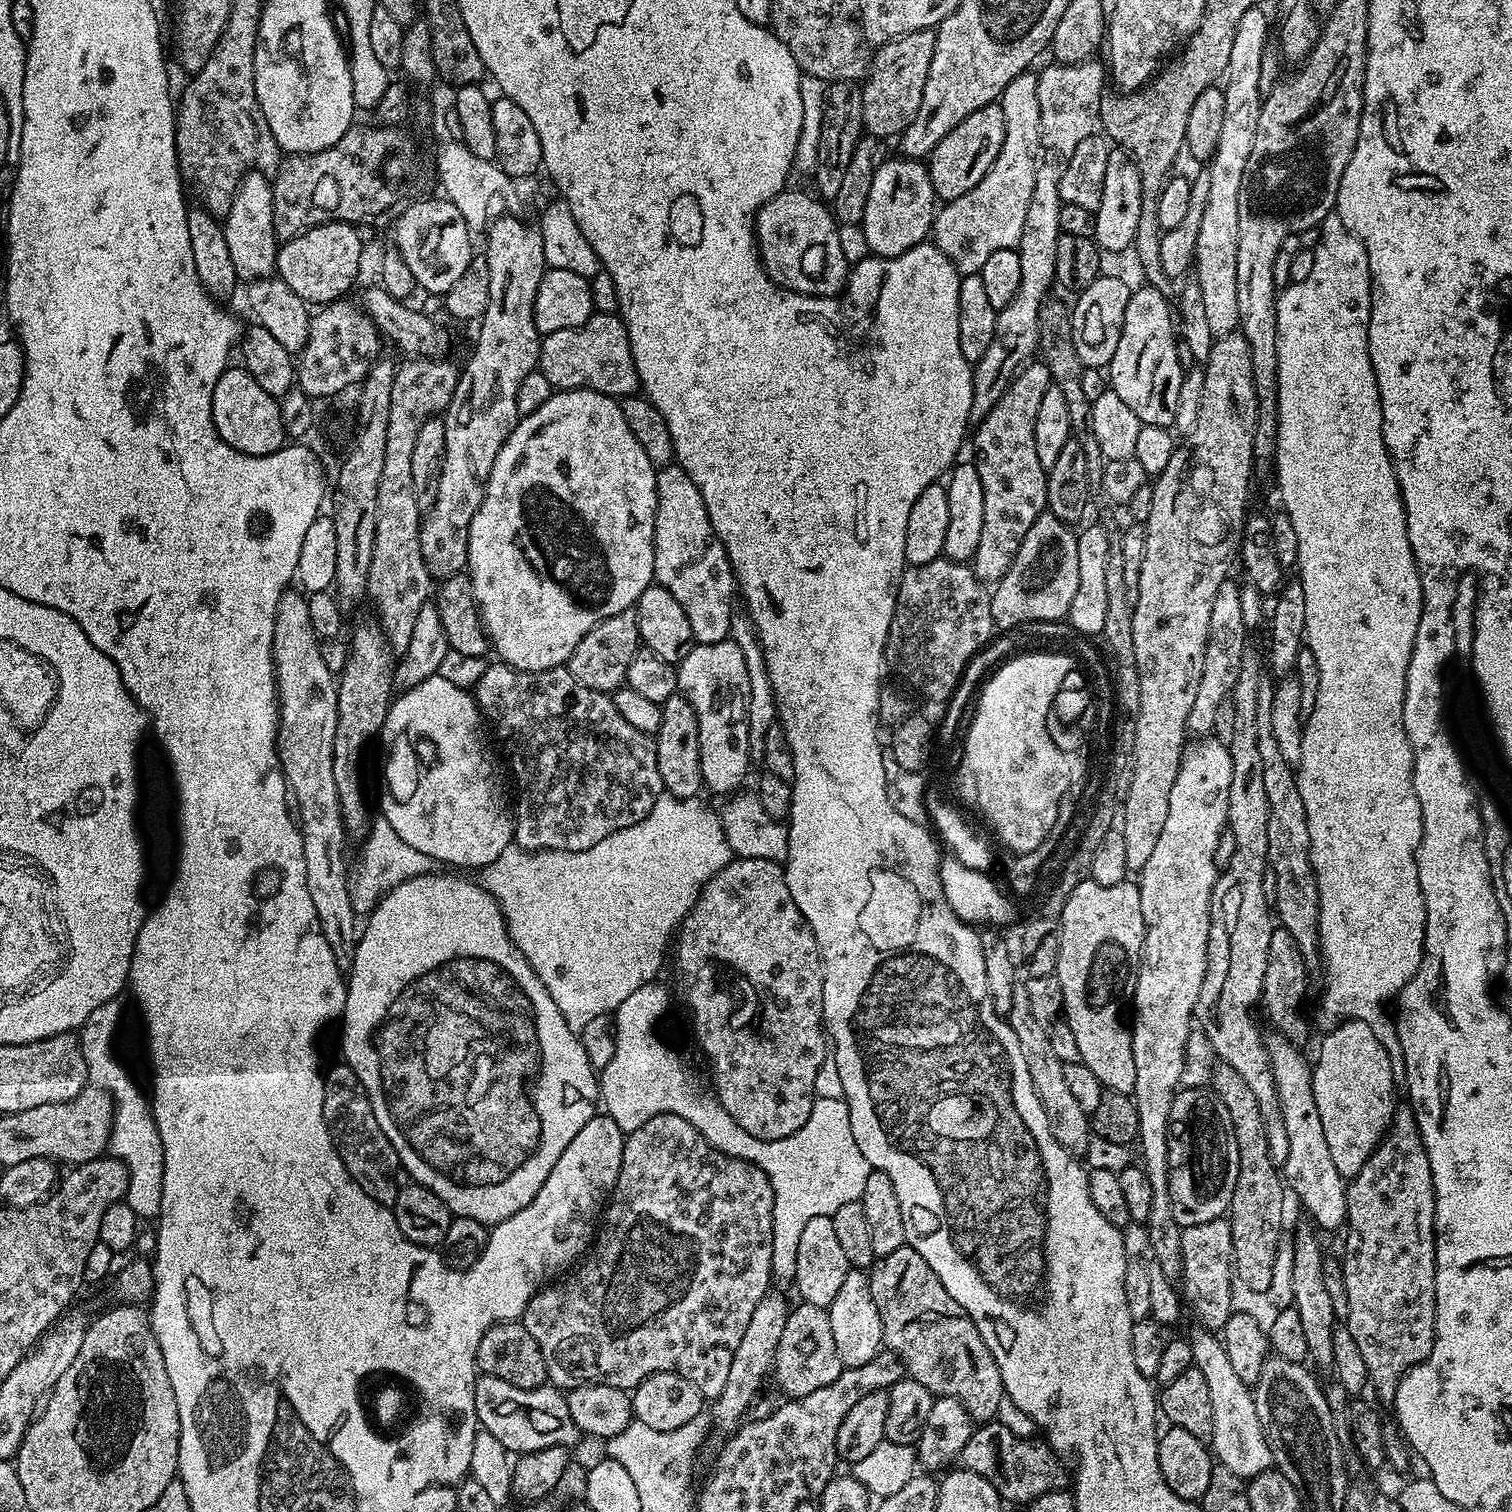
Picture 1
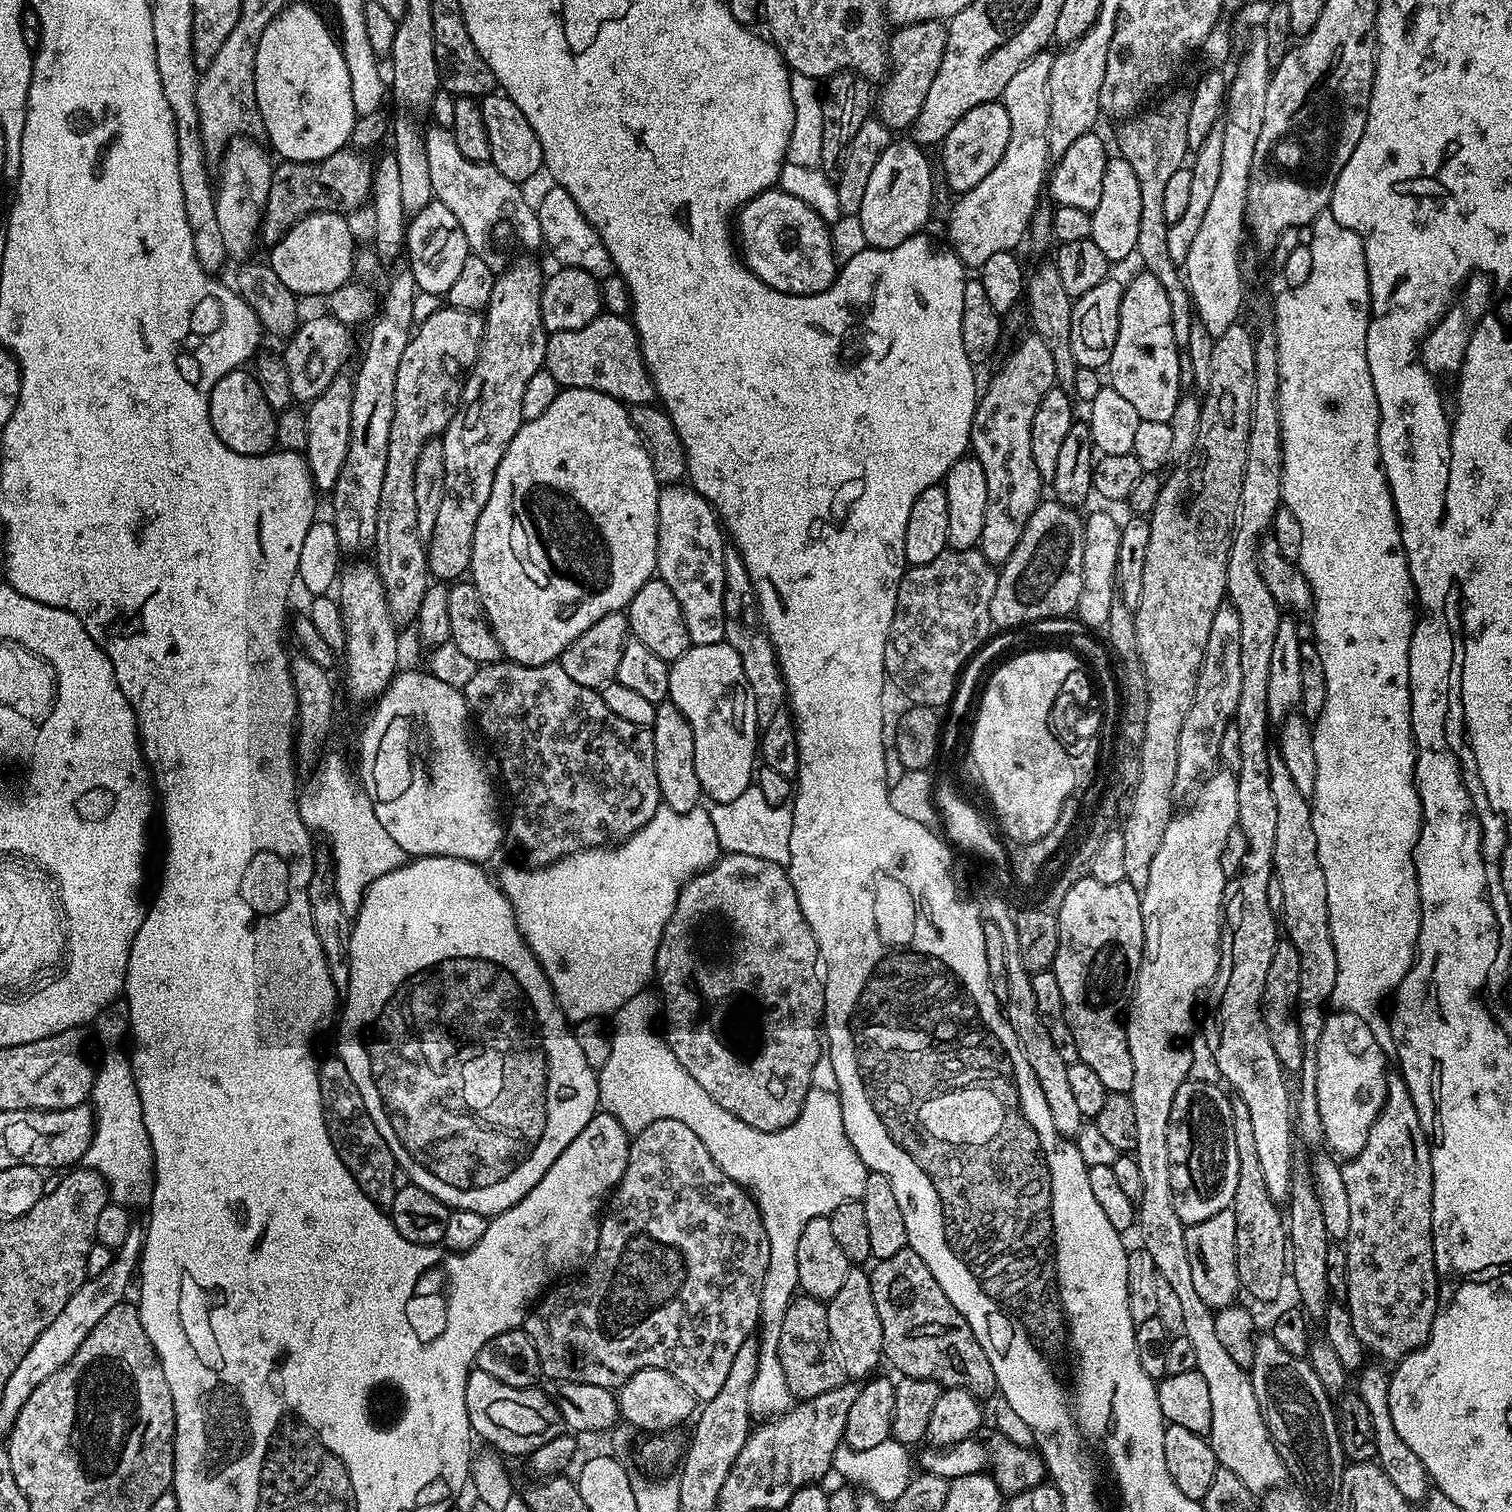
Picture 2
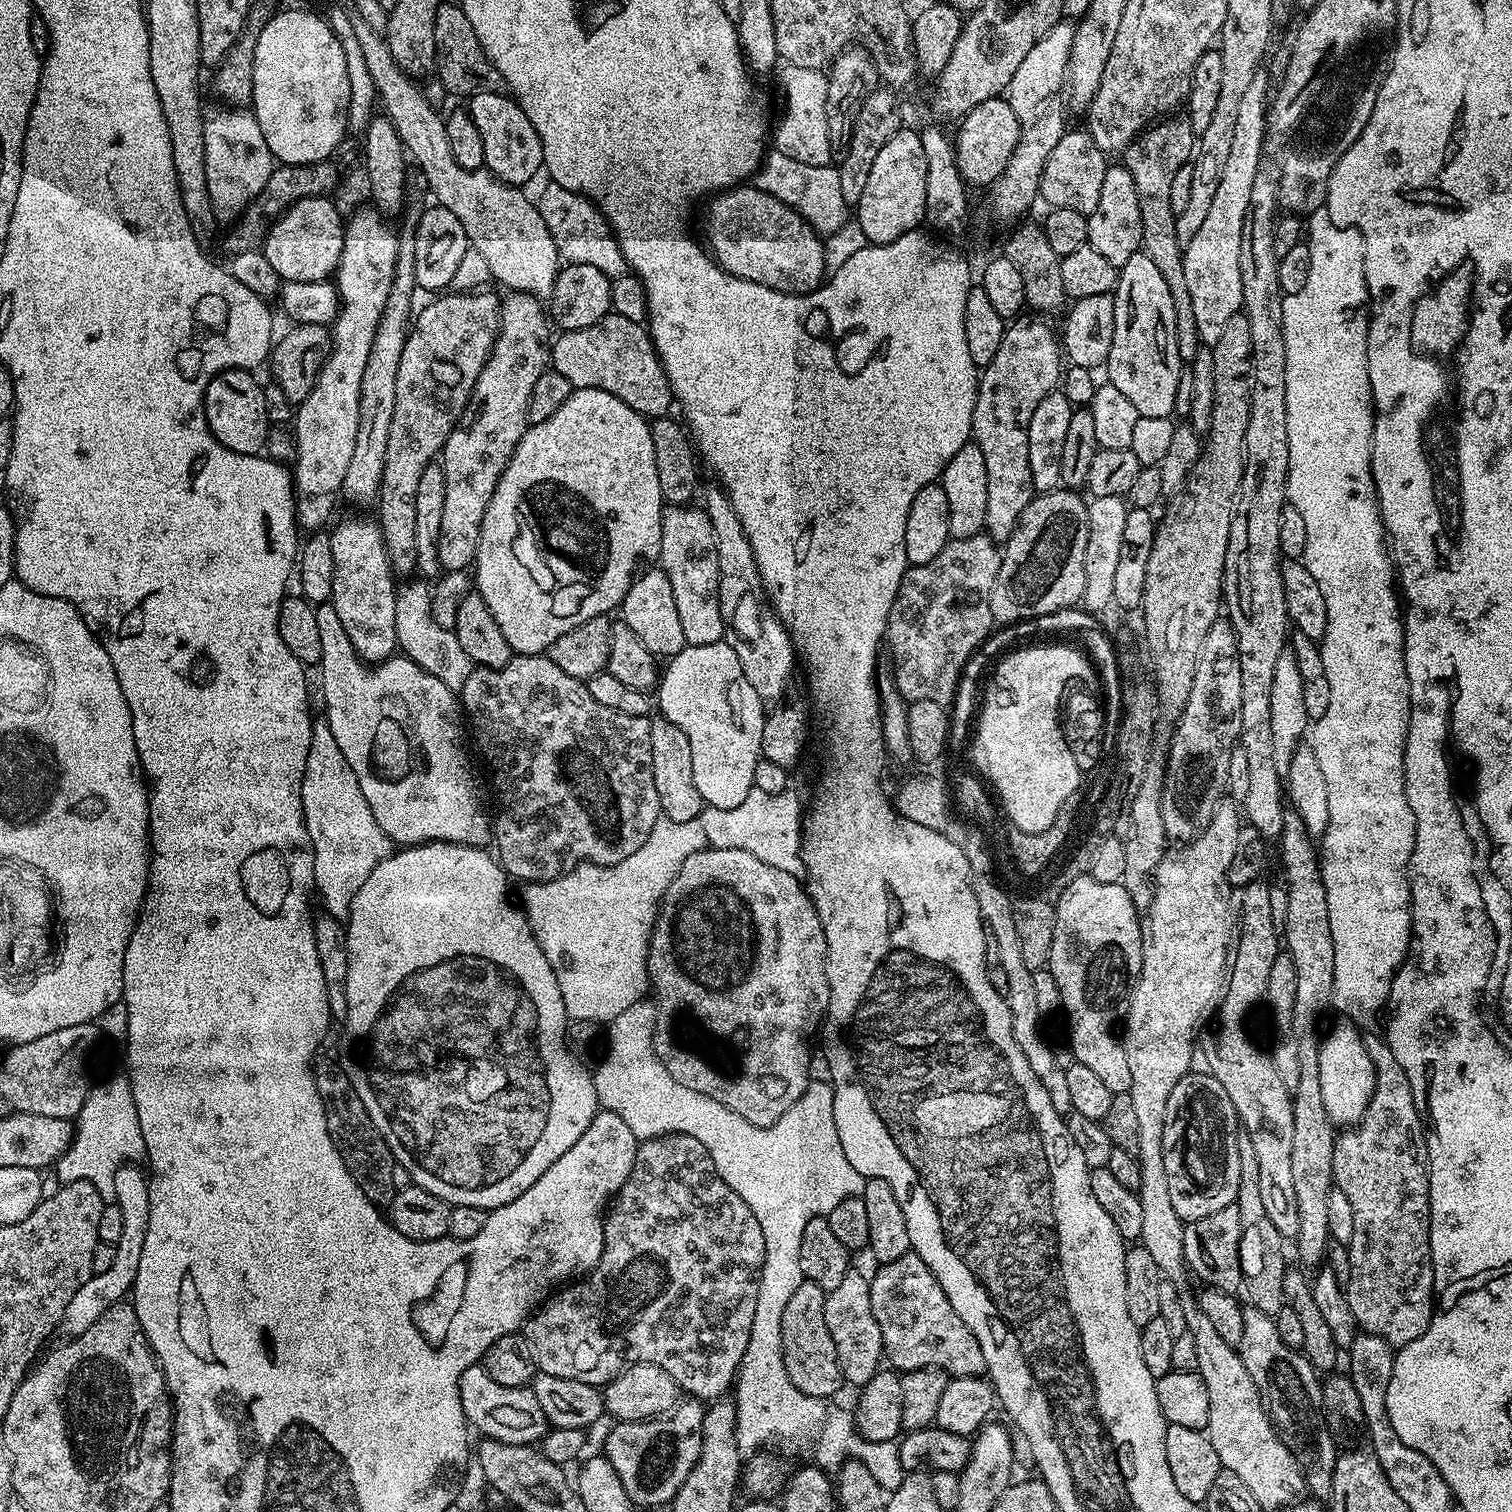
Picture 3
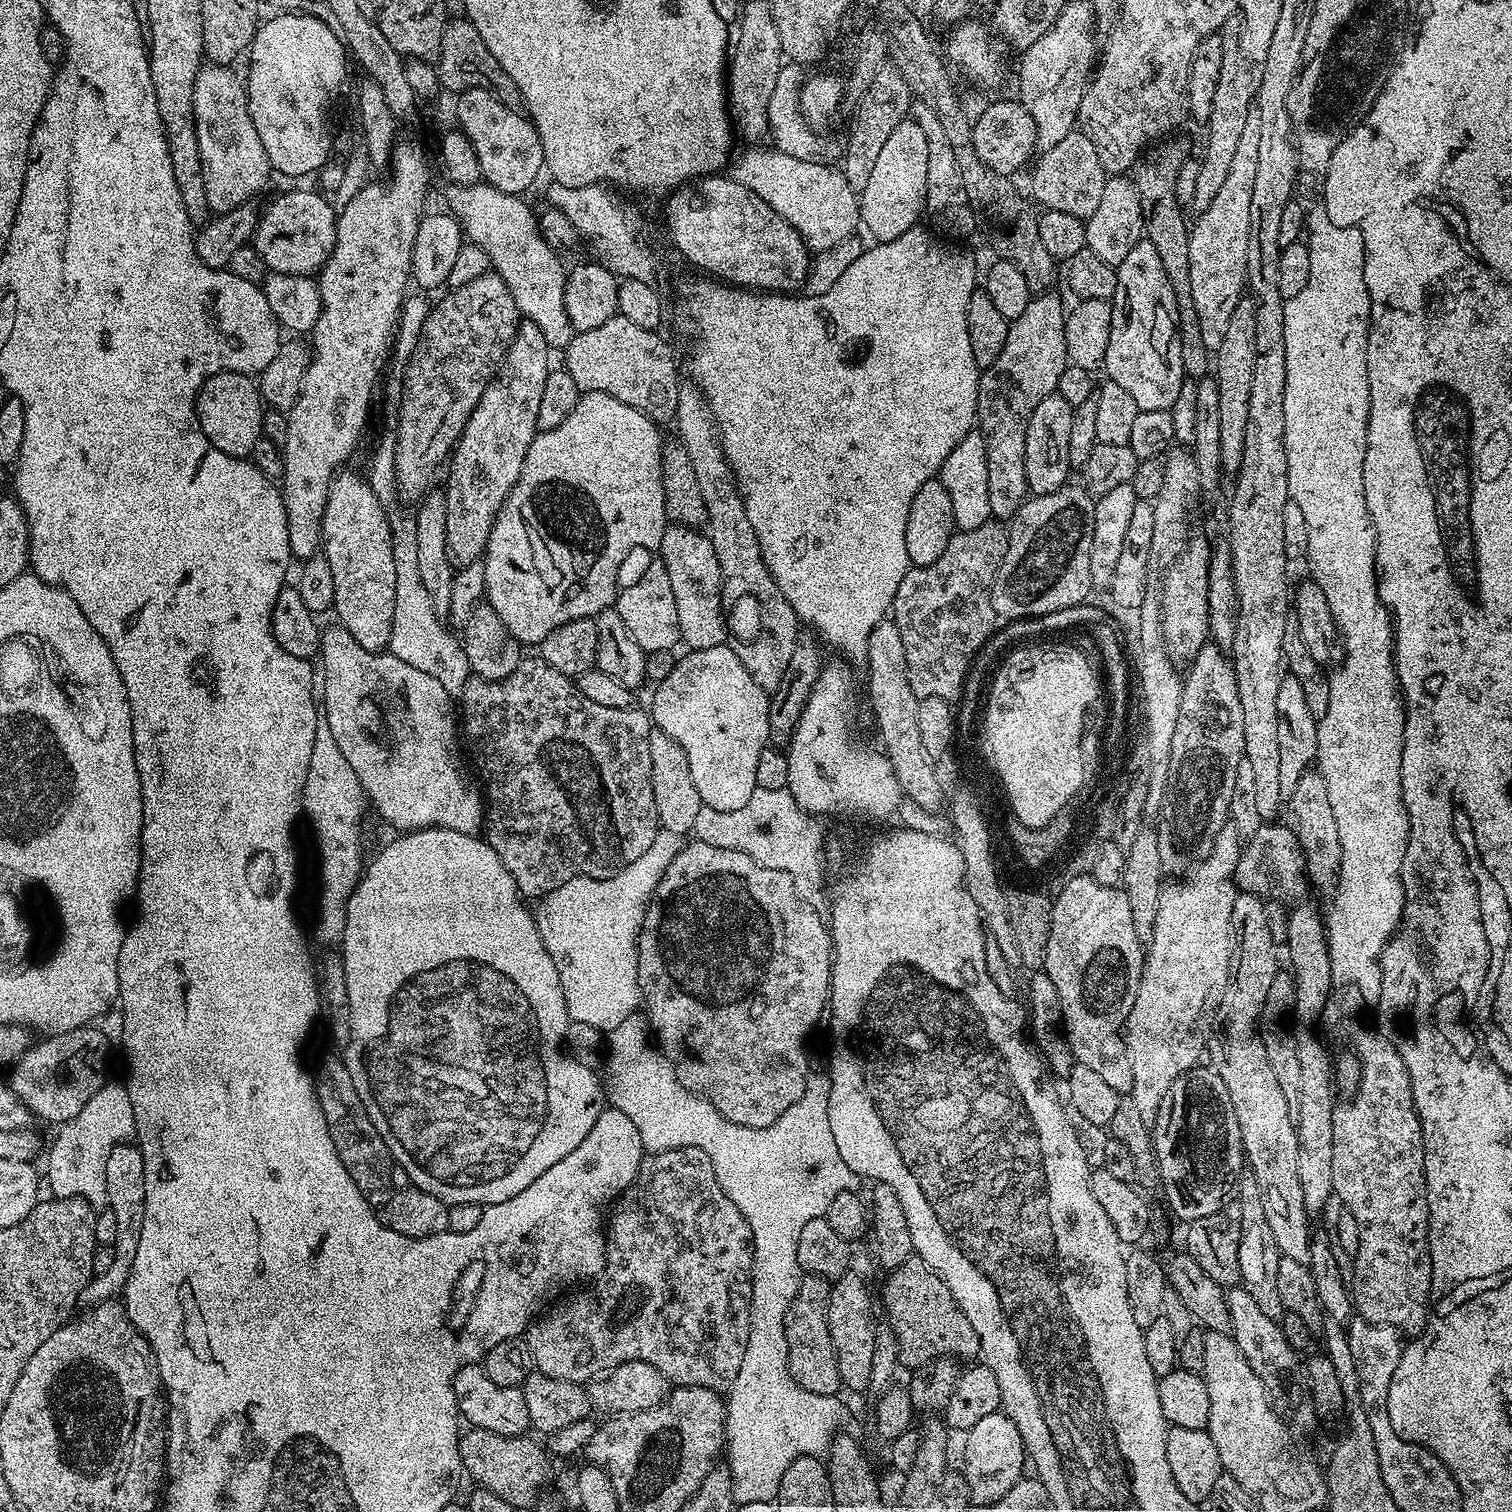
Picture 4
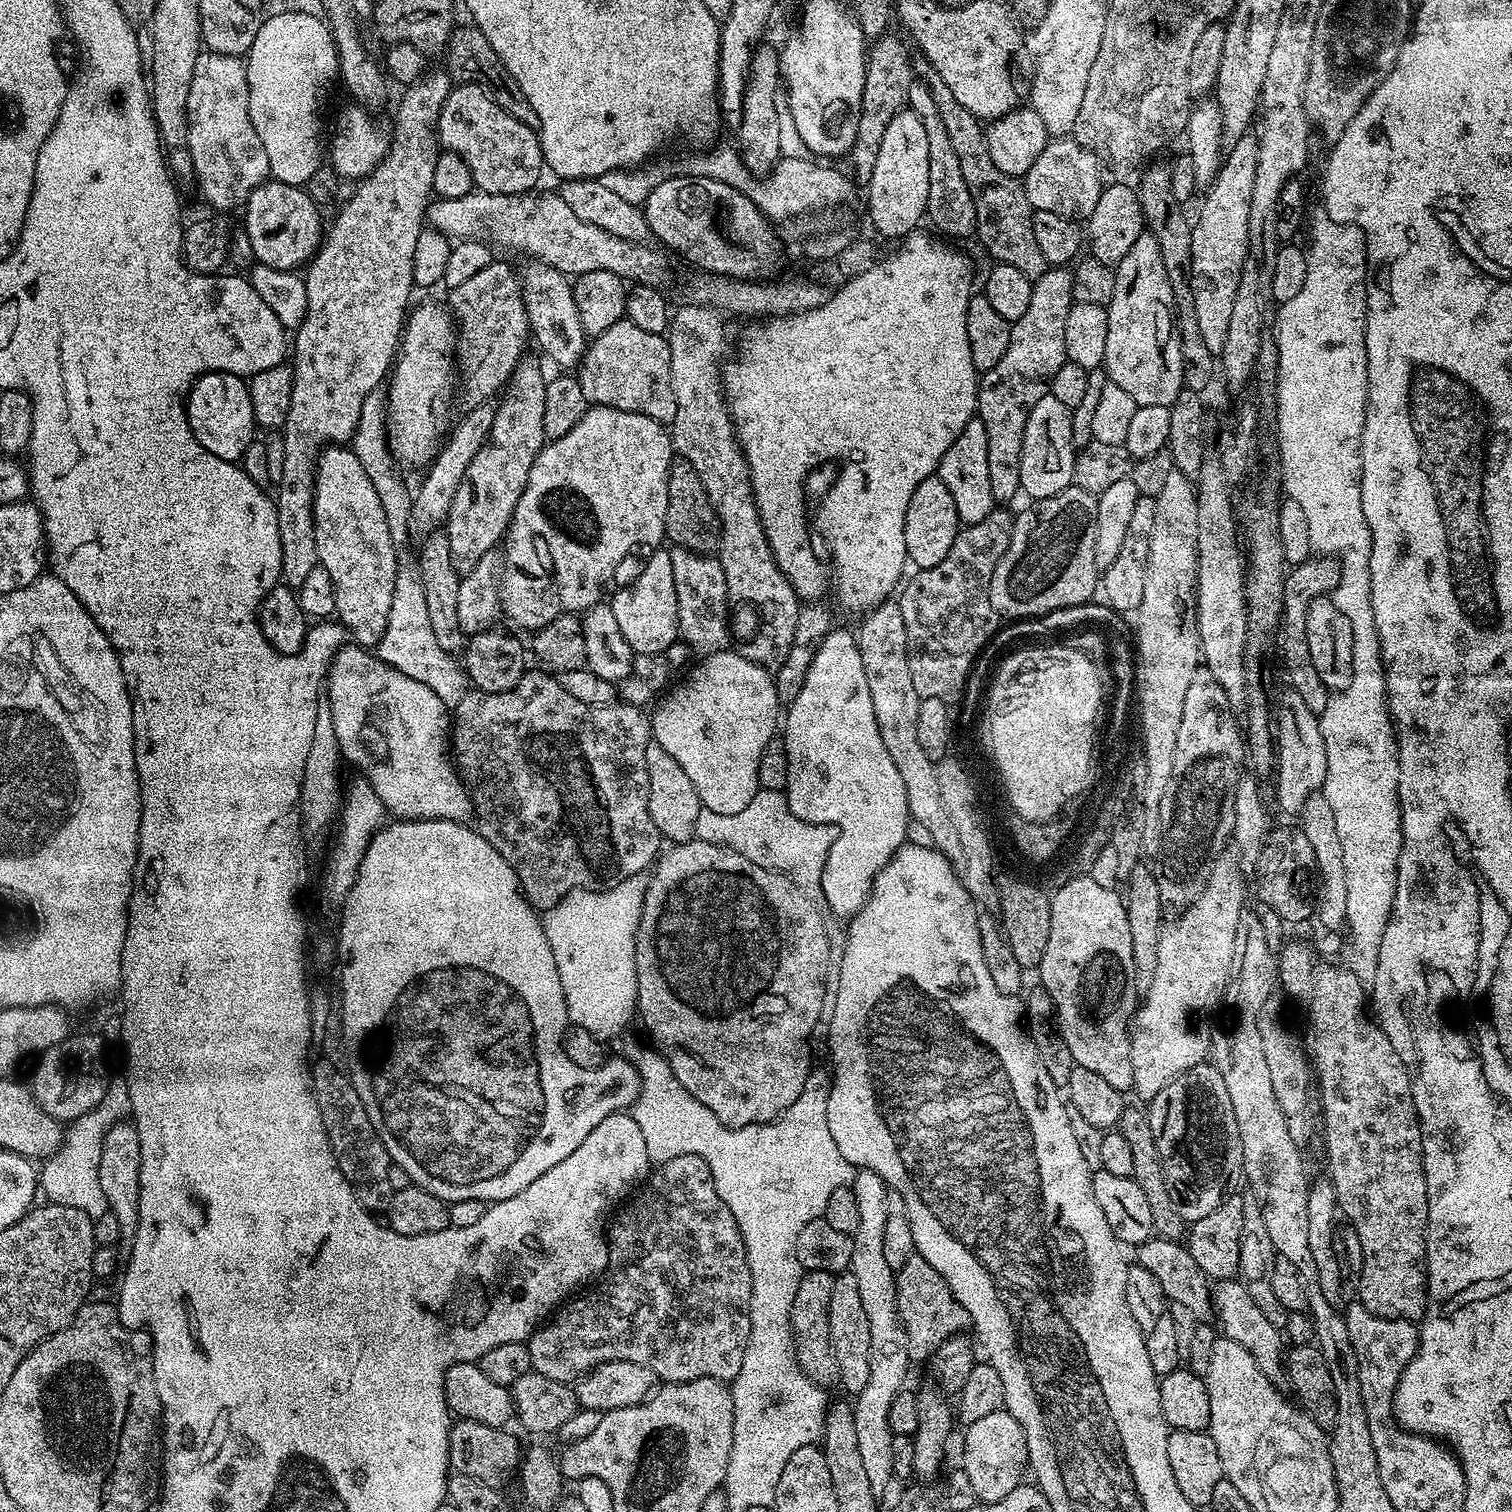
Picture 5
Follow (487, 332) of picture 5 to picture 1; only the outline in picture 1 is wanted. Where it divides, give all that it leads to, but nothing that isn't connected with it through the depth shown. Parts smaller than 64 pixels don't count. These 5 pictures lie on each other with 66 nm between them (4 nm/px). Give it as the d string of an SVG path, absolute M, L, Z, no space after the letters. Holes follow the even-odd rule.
M408 358L404 361L404 365L401 363L397 367L391 387L390 418L386 429L386 458L383 459L382 476L378 478L377 528L374 530L373 557L370 558L367 586L367 595L370 598L372 596L372 604L376 607L375 619L393 653L396 654L403 654L410 646L414 621L422 611L422 606L430 603L430 597L434 592L432 575L426 570L426 562L422 562L422 513L418 510L418 502L414 498L414 482L410 471L414 442L418 438L418 430L422 430L422 422L433 419L448 407L460 381L460 368L452 365L448 358Z

